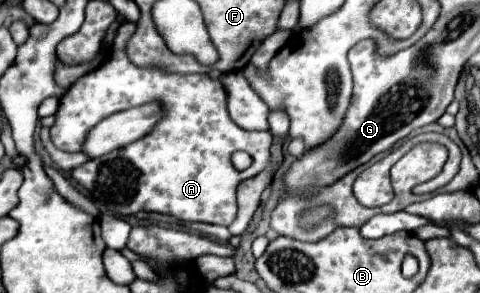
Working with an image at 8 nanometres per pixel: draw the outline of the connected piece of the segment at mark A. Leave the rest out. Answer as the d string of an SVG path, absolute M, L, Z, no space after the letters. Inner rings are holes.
M124 22L120 26L116 38L114 38L110 60L104 66L84 74L78 82L74 82L68 88L68 92L60 100L60 106L56 112L56 122L50 130L52 142L60 150L80 152L88 132L100 120L104 120L106 116L120 112L124 108L140 106L140 104L152 102L156 98L164 104L166 114L158 122L158 126L152 130L152 134L140 138L138 142L124 146L122 150L110 152L104 158L94 158L94 160L90 160L78 168L74 168L70 172L72 178L80 186L84 186L96 200L106 204L106 208L116 216L132 216L132 214L138 214L140 210L146 210L146 212L172 214L180 220L190 220L190 222L208 222L208 224L230 226L236 218L236 212L238 212L238 206L236 206L238 184L242 180L254 178L256 174L260 174L268 166L272 134L270 132L240 130L240 126L236 126L232 122L232 118L228 116L228 110L226 110L226 90L224 90L220 80L212 80L206 74L166 74L162 70L134 66L126 56L126 44L128 44L130 36L134 34L134 30L136 30L136 24ZM236 150L248 152L254 160L254 164L244 172L238 172L230 162L230 156Z

